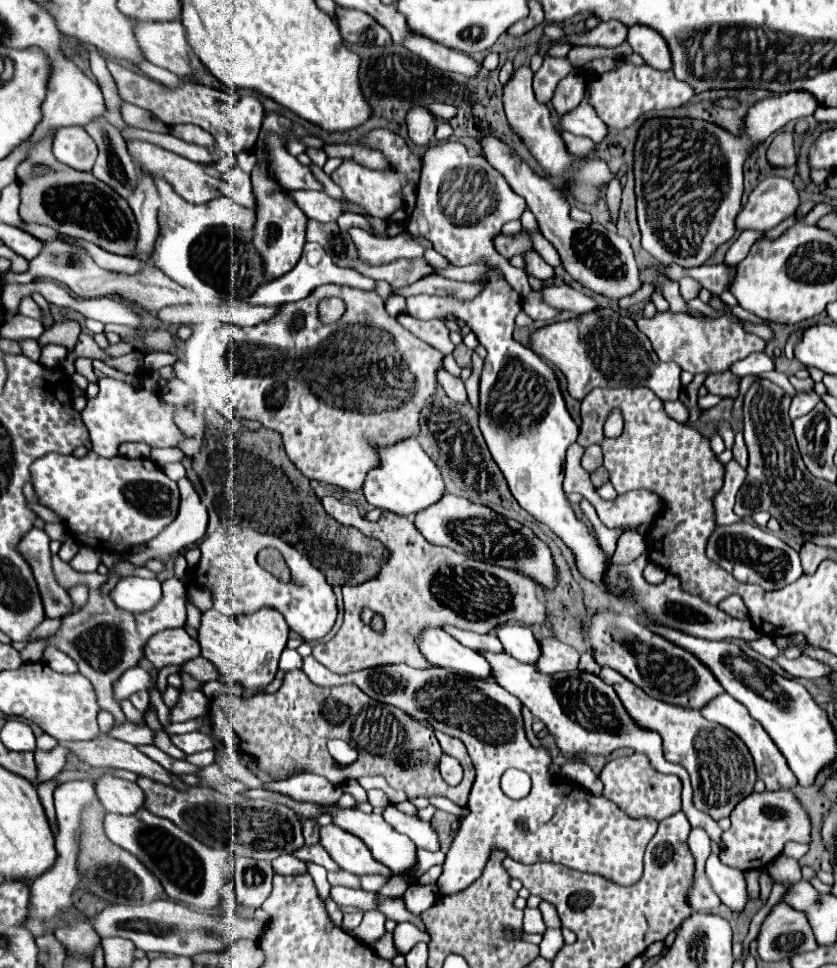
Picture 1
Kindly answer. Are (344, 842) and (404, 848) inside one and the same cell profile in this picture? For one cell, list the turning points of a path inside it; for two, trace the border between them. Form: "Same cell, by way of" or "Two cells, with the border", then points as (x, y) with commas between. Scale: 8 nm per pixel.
Two cells, with the border (332, 824), (361, 839), (364, 845), (368, 847), (369, 854), (372, 854), (378, 863), (388, 867), (393, 874)

